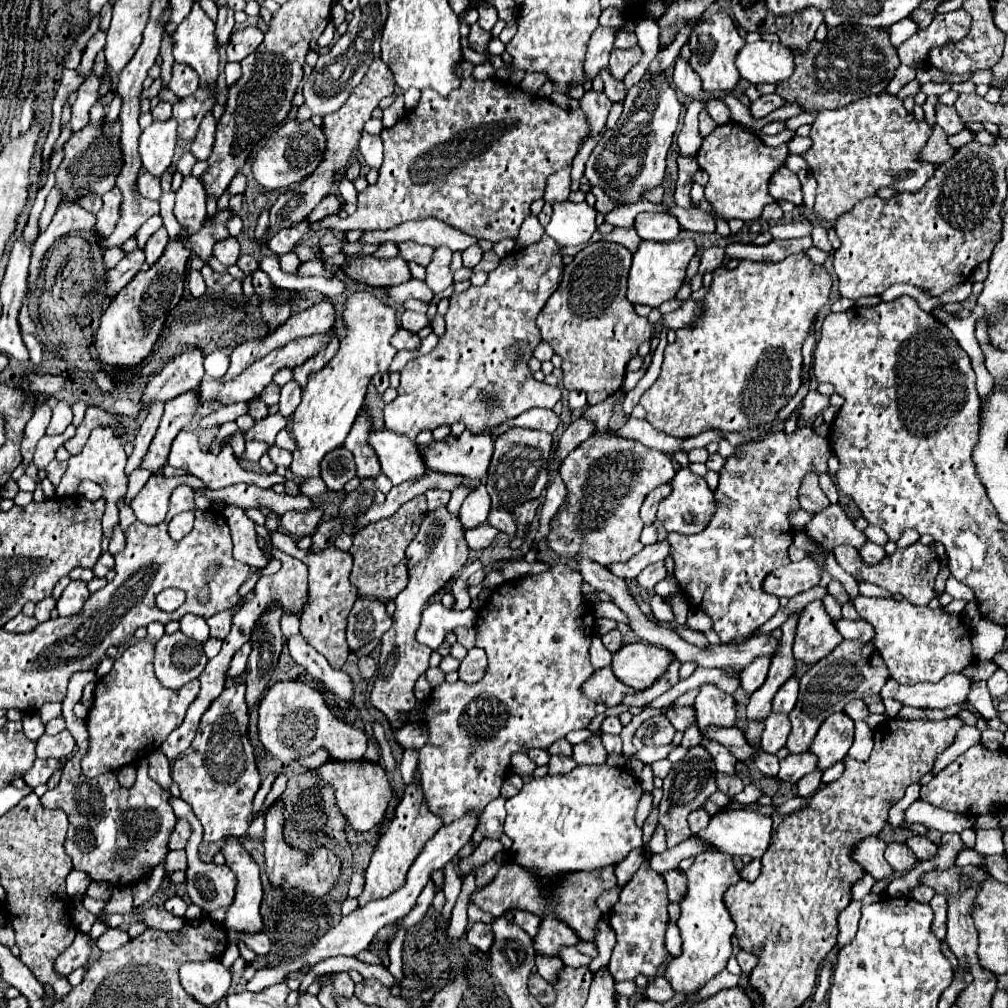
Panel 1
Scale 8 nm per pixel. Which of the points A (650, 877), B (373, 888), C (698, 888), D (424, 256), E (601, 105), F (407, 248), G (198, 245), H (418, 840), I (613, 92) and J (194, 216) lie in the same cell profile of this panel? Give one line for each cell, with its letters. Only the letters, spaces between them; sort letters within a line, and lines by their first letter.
A
B H
C
D F
E
G
I
J

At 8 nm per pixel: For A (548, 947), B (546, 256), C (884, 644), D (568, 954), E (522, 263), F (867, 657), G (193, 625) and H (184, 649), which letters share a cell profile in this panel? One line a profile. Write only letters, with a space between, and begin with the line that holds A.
A
B E
C
D
F
G
H

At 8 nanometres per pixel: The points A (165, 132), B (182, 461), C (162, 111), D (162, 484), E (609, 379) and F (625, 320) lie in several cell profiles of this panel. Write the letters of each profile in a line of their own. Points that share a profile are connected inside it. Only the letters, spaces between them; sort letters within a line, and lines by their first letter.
A
B
C
D
E F

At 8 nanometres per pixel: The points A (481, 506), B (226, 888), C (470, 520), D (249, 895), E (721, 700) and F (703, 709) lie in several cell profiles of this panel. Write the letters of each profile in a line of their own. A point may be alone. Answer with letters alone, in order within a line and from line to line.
A C
B
D
E F

